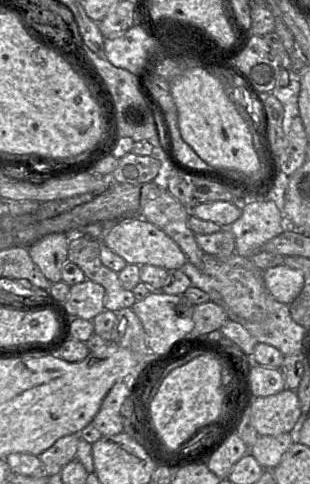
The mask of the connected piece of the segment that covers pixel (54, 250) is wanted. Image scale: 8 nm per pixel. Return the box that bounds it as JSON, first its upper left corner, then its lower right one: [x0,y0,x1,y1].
[28,233,70,283]

